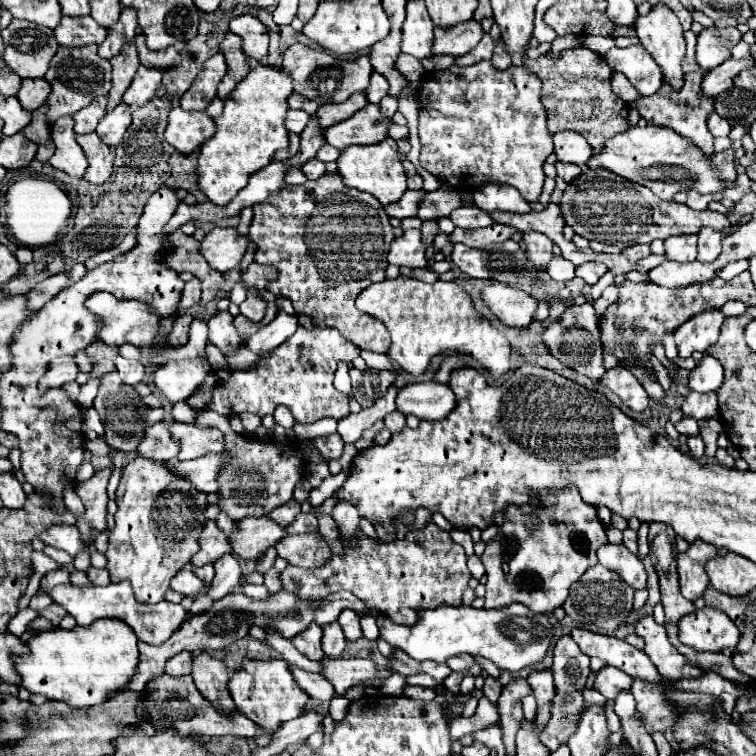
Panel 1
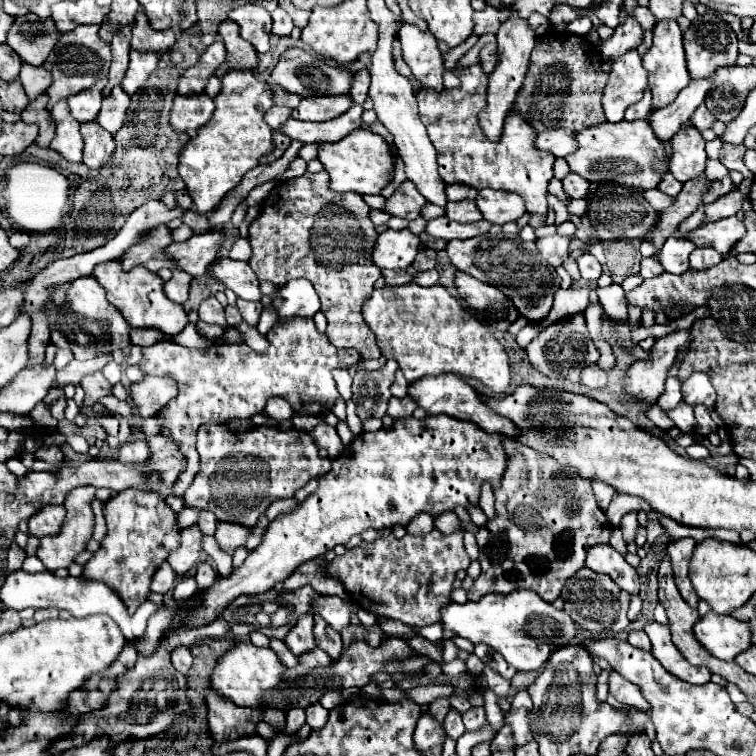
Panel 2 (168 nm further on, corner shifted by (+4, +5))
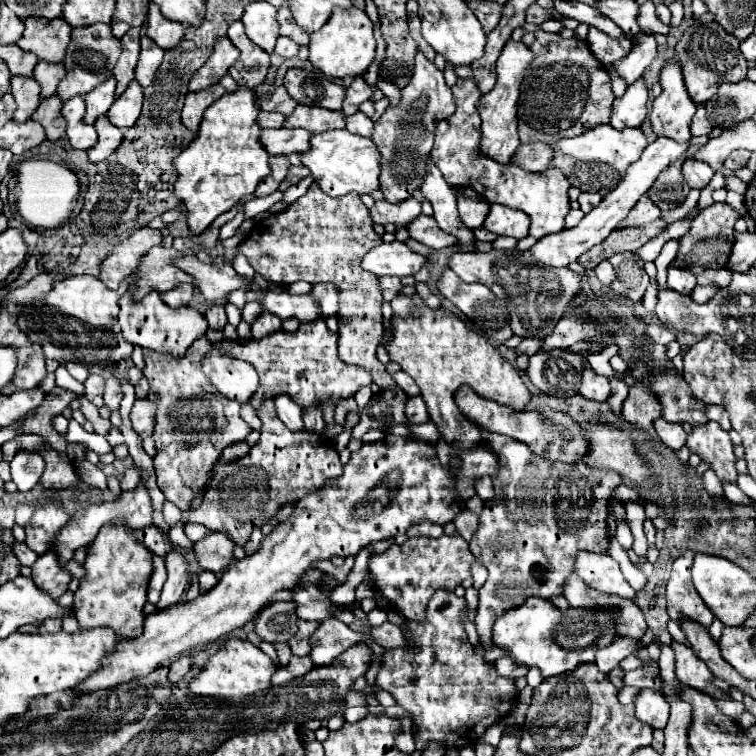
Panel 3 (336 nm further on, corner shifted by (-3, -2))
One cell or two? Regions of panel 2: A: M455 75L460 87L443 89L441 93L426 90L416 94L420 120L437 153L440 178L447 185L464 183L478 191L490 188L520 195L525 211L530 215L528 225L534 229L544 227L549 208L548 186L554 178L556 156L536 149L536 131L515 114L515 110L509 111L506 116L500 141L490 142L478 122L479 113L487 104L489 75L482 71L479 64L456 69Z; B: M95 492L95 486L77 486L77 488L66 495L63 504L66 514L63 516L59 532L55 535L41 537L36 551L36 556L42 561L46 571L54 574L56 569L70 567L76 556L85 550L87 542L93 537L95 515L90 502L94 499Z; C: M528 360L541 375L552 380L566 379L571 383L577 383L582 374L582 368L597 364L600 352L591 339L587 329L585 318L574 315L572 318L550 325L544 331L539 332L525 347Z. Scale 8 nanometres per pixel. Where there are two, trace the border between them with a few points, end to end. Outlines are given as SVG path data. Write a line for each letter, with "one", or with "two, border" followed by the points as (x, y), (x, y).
A: one
B: one
C: one

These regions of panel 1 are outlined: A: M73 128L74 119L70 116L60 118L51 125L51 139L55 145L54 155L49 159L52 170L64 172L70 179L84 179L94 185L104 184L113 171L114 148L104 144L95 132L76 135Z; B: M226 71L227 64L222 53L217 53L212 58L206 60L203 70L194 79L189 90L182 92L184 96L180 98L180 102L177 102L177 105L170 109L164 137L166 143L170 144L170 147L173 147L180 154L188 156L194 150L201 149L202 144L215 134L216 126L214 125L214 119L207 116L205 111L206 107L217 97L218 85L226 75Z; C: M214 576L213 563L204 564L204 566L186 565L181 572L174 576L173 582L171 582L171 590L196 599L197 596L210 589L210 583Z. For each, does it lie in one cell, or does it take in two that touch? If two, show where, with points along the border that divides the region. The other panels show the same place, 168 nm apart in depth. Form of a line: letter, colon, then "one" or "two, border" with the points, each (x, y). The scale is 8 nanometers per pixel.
A: two, border (76, 135), (75, 141), (87, 161), (83, 178)
B: two, border (176, 105), (185, 111), (204, 111)
C: two, border (190, 565), (189, 569), (192, 572), (209, 583)

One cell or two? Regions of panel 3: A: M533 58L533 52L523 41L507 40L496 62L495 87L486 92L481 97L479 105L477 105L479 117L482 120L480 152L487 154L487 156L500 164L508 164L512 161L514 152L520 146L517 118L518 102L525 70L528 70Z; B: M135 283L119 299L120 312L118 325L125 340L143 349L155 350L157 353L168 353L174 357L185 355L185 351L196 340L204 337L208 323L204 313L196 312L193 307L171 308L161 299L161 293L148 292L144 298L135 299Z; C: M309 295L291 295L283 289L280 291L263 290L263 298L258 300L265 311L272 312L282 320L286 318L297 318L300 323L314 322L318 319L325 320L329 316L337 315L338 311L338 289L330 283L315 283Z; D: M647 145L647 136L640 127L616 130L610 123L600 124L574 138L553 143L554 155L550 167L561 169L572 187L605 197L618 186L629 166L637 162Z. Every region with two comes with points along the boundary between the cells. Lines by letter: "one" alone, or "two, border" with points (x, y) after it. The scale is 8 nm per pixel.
A: one
B: one
C: two, border (308, 295), (315, 300), (321, 318)
D: one

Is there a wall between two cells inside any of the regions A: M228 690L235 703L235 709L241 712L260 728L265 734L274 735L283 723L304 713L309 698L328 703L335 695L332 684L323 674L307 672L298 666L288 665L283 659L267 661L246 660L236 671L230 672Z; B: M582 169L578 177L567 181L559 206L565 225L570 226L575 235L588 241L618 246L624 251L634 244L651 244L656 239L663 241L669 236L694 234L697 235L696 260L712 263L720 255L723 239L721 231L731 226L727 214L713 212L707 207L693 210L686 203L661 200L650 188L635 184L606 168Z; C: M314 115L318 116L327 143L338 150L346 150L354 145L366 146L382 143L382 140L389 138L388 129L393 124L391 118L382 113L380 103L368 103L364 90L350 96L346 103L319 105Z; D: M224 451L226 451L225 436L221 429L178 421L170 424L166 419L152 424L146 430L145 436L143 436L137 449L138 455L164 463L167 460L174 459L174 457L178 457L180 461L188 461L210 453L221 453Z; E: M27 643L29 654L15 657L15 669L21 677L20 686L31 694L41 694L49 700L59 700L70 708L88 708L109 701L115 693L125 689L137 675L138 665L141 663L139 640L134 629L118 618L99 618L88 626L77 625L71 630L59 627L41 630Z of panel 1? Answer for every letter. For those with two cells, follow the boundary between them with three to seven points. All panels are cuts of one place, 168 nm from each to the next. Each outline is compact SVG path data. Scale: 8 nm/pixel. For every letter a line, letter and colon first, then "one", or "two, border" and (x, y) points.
A: two, border (289, 665), (293, 679), (309, 697)
B: two, border (720, 232), (706, 225), (697, 235)
C: two, border (367, 103), (348, 119), (334, 123), (324, 129)
D: two, border (170, 424), (168, 426), (169, 431), (180, 441), (177, 456)
E: one

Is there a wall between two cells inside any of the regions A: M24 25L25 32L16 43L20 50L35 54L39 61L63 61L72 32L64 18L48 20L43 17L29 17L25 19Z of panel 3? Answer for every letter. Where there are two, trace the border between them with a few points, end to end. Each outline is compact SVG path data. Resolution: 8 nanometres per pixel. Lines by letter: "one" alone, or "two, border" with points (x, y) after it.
A: one

